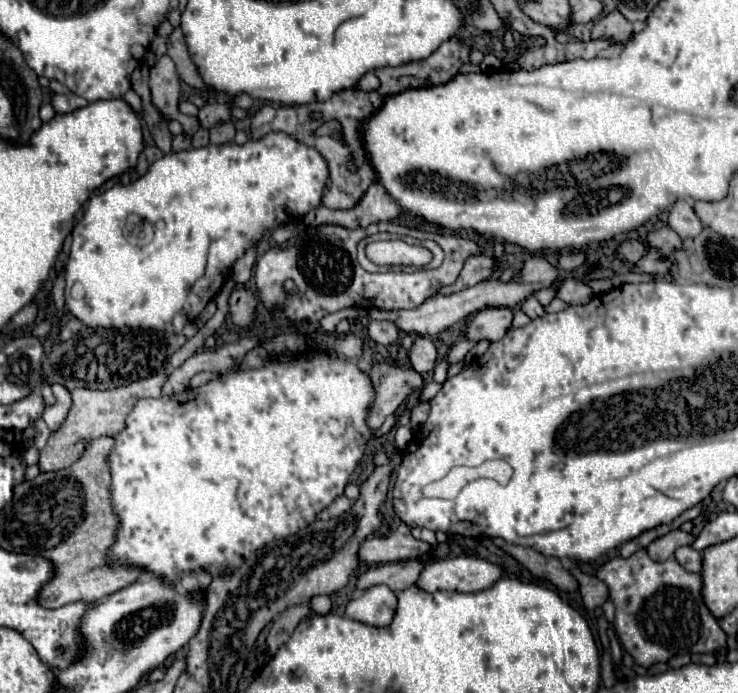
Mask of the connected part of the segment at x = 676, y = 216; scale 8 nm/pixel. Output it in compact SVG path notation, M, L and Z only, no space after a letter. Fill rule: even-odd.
M677 200L671 210L669 210L669 226L681 236L697 236L703 230L701 220L693 212L693 202L691 200Z

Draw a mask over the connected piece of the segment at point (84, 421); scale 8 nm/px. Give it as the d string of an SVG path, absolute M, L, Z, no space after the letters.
M153 374L145 380L137 380L133 384L113 388L113 390L75 388L71 392L73 406L69 410L65 424L55 434L49 436L47 446L41 450L41 456L45 456L39 460L41 468L49 468L49 470L67 468L83 456L85 448L91 444L93 438L113 436L117 432L121 432L121 428L125 428L125 420L127 420L129 412L135 408L139 398L161 398L161 388L163 388L165 380L167 380L167 374Z

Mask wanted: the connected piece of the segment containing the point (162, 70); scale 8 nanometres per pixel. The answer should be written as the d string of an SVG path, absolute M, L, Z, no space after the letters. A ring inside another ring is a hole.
M167 54L161 56L151 66L149 86L151 86L153 104L161 110L161 114L167 120L175 120L177 118L177 100L179 100L179 92L181 92L181 82L179 82L179 76L175 72L175 64Z

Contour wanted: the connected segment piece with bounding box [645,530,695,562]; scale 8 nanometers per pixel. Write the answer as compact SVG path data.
M671 530L667 532L665 536L653 540L645 550L649 554L651 560L657 560L657 562L663 562L667 558L673 556L673 552L679 548L679 546L685 546L685 544L691 544L693 542L693 534L687 534L683 530Z

